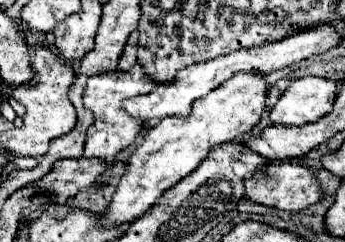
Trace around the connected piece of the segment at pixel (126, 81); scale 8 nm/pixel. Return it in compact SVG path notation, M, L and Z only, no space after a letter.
M137 64L129 72L105 72L99 76L93 76L87 80L87 88L83 92L83 104L87 110L95 114L95 122L87 130L87 142L85 142L85 156L87 158L103 158L103 160L113 160L123 148L133 144L135 136L141 132L141 124L125 114L121 108L121 102L125 98L133 98L137 94L149 94L153 90L155 82L147 78Z

